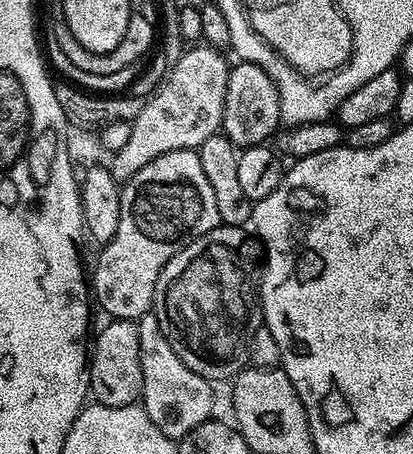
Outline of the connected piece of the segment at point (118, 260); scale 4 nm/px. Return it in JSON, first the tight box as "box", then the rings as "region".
{"box":[90,150,221,321],"region":[[[195,150],[191,151],[171,151],[170,153],[162,153],[162,157],[154,157],[154,161],[150,161],[150,165],[146,165],[142,169],[138,169],[138,173],[134,173],[134,177],[123,184],[120,200],[122,201],[122,209],[118,217],[118,233],[114,233],[114,237],[106,244],[103,244],[100,256],[96,259],[96,272],[91,272],[90,283],[94,288],[94,299],[100,302],[102,310],[112,319],[131,319],[138,321],[143,315],[149,314],[153,310],[156,301],[156,286],[158,285],[158,277],[162,273],[162,269],[166,265],[166,261],[170,261],[170,257],[174,257],[174,253],[178,253],[186,245],[190,245],[198,237],[202,237],[206,233],[210,233],[215,227],[221,226],[218,217],[218,205],[214,205],[214,192],[210,190],[210,181],[206,181],[206,173],[202,173],[202,161],[199,154]]]}

